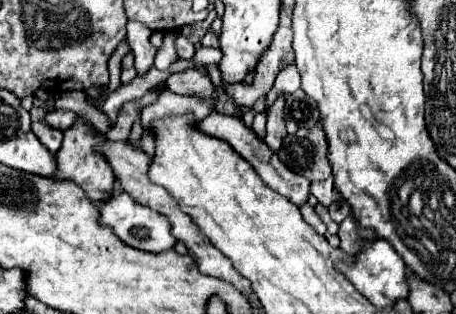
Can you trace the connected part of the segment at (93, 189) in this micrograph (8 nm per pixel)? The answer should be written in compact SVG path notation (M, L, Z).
M78 119L78 123L64 131L64 141L62 141L62 147L60 151L56 153L56 161L58 161L58 171L56 171L56 179L66 179L66 181L74 181L76 185L80 185L86 195L96 203L104 203L112 197L114 193L114 173L112 173L112 167L106 163L106 159L94 151L94 145L96 143L102 143L104 139L100 135L94 135L94 129L84 121L84 119Z

